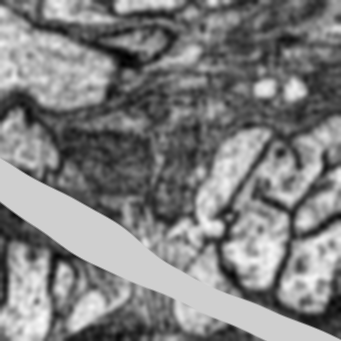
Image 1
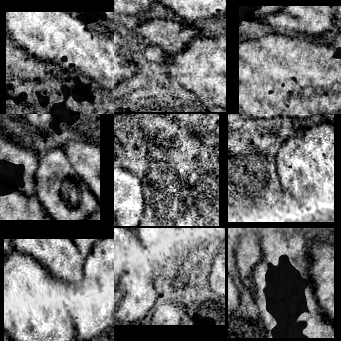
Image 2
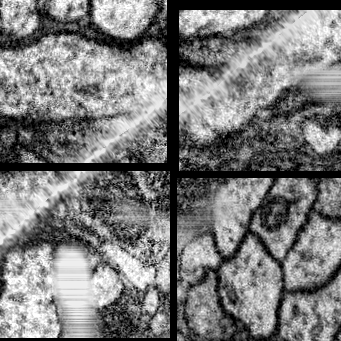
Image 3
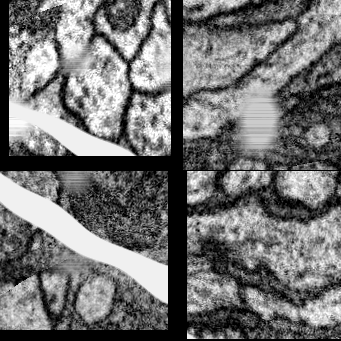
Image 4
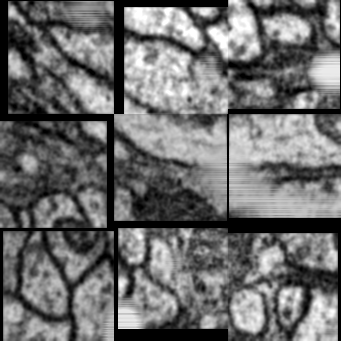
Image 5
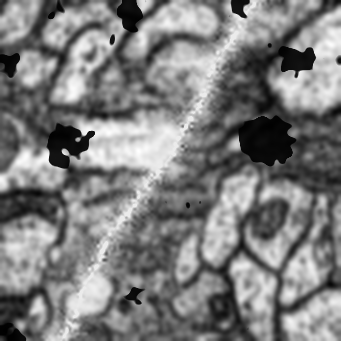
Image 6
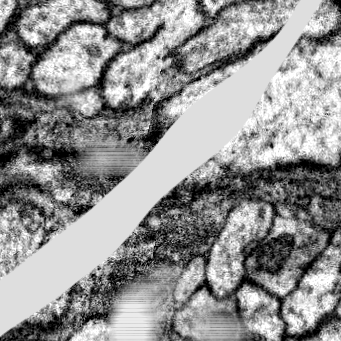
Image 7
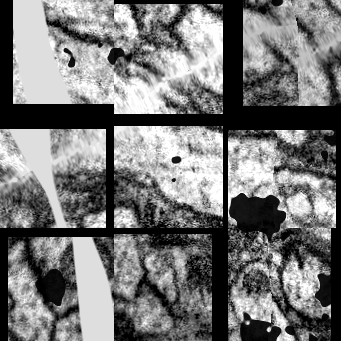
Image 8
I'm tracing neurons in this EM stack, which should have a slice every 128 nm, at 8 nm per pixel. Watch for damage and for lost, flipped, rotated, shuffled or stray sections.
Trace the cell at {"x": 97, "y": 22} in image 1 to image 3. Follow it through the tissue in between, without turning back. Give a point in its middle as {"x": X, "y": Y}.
{"x": 19, "y": 7}

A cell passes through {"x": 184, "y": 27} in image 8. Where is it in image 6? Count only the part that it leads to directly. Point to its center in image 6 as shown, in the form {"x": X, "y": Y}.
{"x": 179, "y": 17}

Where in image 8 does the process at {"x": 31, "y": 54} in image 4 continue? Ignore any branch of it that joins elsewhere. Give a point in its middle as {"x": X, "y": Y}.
{"x": 159, "y": 275}

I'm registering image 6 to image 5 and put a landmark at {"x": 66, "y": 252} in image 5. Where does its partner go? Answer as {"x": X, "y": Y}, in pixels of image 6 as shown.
{"x": 284, "y": 227}

